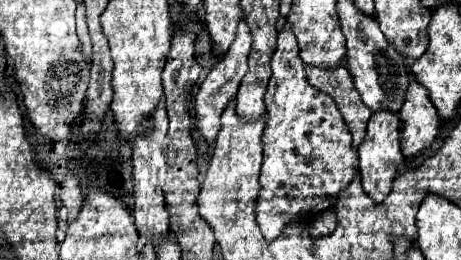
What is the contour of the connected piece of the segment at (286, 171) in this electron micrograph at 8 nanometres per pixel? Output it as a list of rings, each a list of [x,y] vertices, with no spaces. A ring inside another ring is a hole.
[[[289,23],[279,33],[277,49],[271,57],[271,71],[273,75],[265,93],[269,117],[263,131],[261,191],[255,205],[257,223],[267,243],[283,235],[291,221],[311,221],[313,215],[333,209],[339,193],[359,171],[359,157],[351,145],[351,133],[335,101],[305,81],[305,65],[297,57],[297,39]]]

